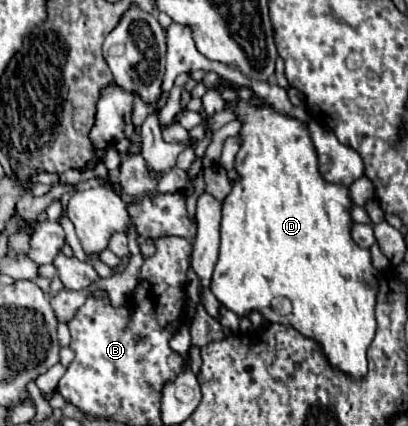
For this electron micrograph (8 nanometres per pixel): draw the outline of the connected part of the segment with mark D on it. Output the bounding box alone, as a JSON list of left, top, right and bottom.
[211,88,377,378]

